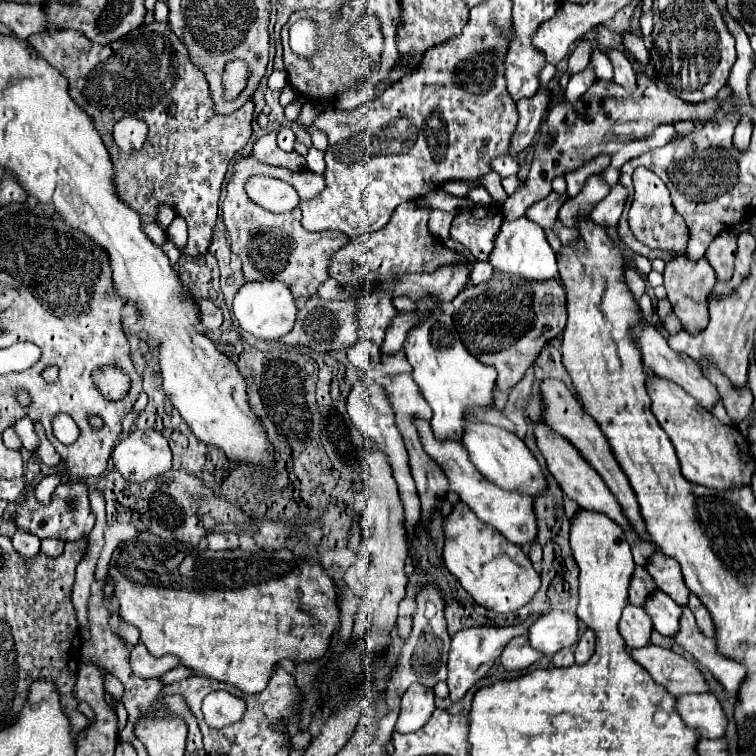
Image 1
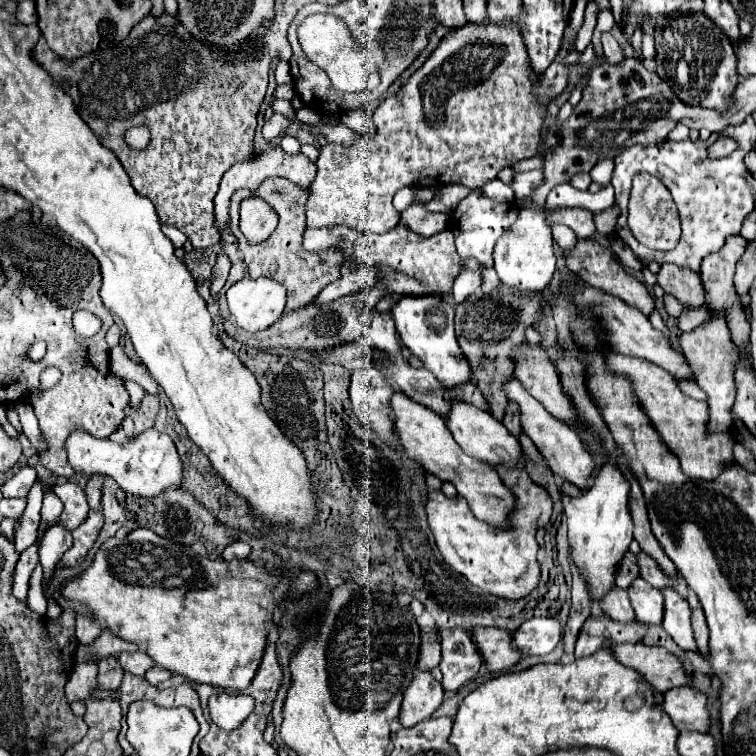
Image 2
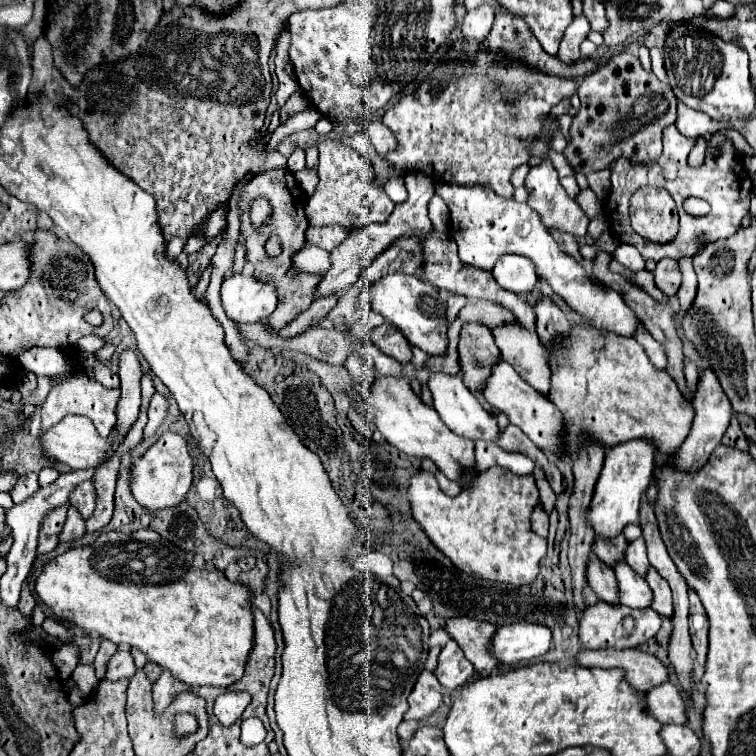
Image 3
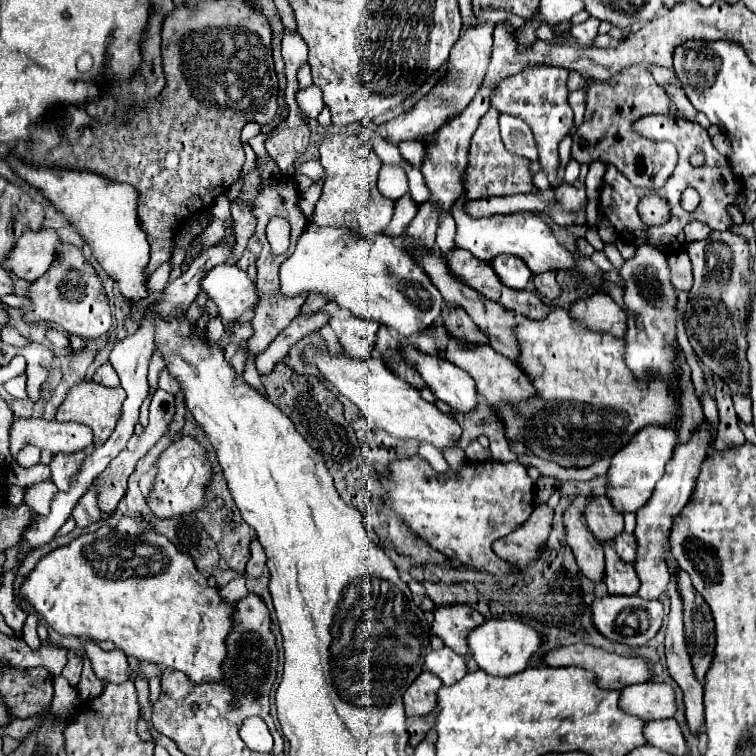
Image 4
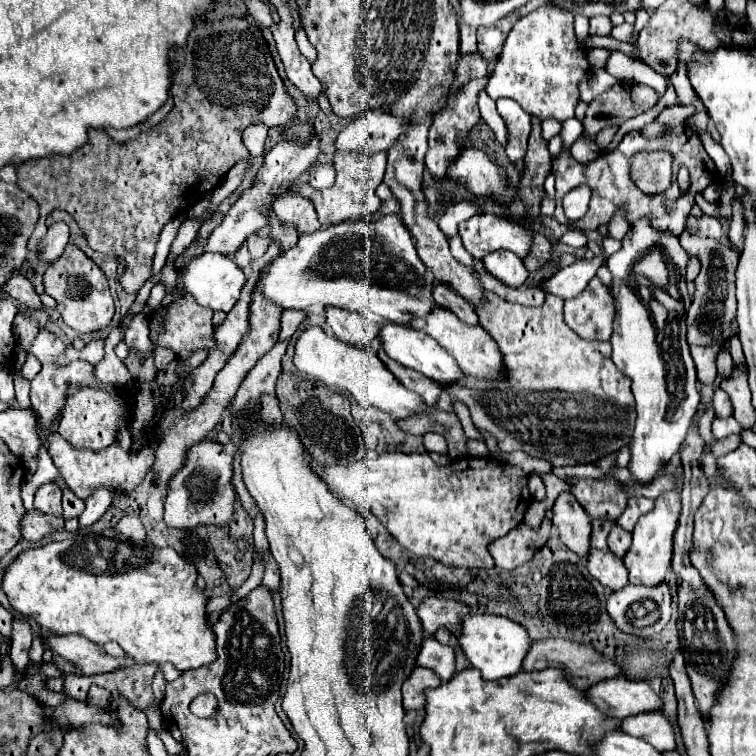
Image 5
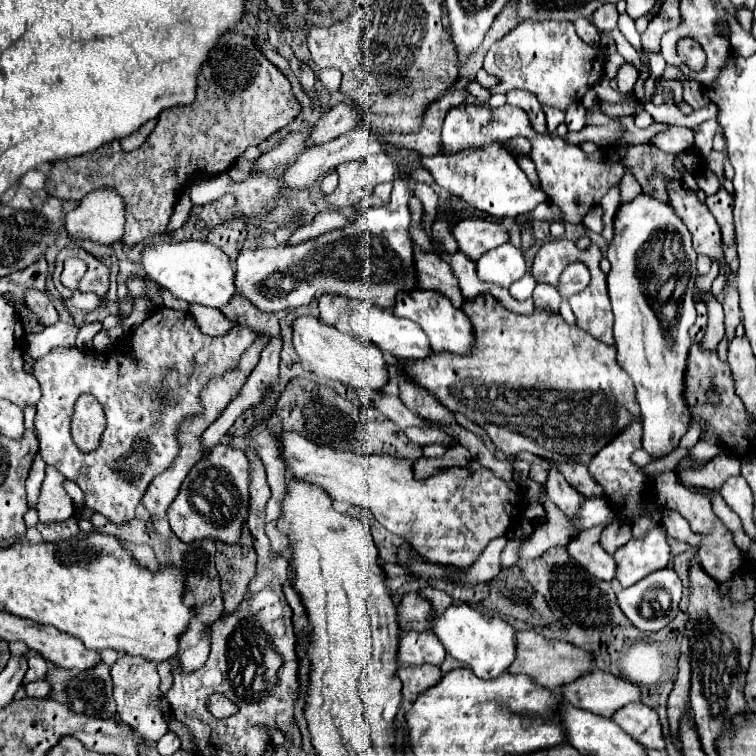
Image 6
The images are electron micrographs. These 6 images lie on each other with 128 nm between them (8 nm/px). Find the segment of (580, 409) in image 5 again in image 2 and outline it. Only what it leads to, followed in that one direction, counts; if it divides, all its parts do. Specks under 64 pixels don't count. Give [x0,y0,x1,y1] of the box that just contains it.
[606,352,734,480]

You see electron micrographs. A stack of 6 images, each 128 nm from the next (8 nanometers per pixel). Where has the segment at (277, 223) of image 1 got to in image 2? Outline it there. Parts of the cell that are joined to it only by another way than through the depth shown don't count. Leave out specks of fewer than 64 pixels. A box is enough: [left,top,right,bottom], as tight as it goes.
[230,176,342,312]

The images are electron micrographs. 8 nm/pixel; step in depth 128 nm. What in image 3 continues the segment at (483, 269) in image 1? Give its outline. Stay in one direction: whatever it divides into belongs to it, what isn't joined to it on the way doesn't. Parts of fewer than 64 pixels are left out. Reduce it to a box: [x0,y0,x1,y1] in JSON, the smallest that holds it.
[446,296,466,326]

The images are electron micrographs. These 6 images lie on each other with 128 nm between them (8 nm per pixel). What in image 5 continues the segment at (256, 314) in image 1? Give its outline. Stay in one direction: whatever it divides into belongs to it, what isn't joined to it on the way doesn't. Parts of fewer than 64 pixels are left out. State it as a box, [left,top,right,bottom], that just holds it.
[176,252,246,312]

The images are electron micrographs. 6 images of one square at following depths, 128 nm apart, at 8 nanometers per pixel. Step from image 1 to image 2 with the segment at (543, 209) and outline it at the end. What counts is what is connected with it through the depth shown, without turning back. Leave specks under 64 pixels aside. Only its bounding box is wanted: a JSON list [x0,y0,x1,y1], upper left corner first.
[552,226,578,250]

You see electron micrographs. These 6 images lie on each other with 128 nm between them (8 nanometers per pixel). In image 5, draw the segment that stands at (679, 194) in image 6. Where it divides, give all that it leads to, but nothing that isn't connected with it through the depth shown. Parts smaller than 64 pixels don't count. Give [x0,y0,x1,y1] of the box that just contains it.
[680,214,738,346]

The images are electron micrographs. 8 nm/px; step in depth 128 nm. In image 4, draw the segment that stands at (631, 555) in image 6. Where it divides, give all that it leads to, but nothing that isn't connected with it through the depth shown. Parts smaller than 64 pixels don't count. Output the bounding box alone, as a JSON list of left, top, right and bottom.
[634,424,710,598]

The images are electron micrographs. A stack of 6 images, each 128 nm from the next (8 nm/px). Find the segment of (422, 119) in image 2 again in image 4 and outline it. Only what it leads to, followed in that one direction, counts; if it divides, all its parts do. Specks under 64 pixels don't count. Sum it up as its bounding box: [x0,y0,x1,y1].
[314,110,540,236]

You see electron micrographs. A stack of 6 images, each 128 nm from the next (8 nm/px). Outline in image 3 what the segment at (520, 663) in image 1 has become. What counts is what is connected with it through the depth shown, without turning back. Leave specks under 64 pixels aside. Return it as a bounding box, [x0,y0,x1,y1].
[444,616,498,674]

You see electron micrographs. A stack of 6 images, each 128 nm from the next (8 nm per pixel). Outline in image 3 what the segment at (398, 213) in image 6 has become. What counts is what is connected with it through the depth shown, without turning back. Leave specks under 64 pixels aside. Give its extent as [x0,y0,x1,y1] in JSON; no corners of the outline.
[290,242,448,356]

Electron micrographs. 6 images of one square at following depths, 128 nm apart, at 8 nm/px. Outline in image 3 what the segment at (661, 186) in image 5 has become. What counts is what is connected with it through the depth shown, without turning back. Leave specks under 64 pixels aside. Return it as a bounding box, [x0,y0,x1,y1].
[564,52,676,174]

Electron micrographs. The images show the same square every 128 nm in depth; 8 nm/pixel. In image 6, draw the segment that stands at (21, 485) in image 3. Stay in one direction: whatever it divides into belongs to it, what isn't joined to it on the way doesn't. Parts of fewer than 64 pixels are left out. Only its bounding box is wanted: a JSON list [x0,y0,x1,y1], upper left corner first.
[38,466,76,524]

